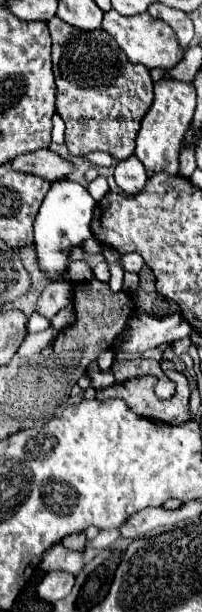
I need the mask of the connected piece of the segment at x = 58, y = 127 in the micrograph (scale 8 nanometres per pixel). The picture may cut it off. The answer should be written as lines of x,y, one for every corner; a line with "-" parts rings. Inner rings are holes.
55,112
55,116
53,116
53,142
63,142
63,138
65,138
65,122

